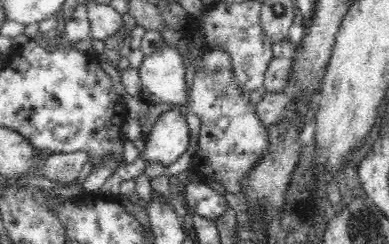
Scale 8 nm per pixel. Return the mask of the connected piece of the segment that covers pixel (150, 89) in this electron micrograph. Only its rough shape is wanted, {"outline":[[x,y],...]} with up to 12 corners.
{"outline":[[165,43],[138,69],[145,103],[187,106],[186,65]]}

